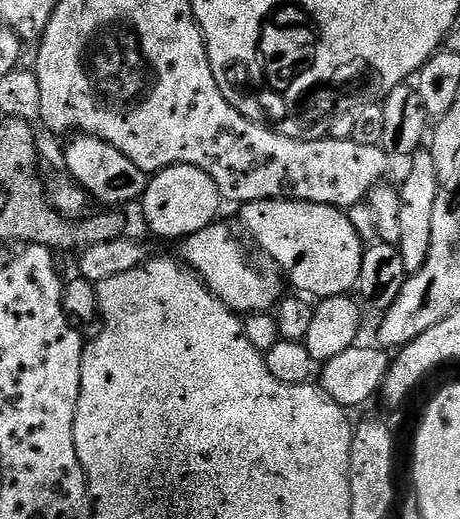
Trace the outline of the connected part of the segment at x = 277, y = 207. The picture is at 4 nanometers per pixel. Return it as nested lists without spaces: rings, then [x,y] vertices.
[[[266,199],[265,201],[253,201],[252,203],[242,204],[238,208],[239,211],[239,223],[247,230],[247,235],[280,267],[278,270],[285,276],[287,274],[286,282],[296,287],[296,292],[302,293],[304,296],[312,297],[316,300],[328,299],[329,297],[337,297],[338,295],[345,295],[356,290],[359,282],[359,274],[361,273],[361,261],[363,260],[363,252],[365,250],[365,240],[353,229],[353,225],[349,221],[346,210],[330,207],[324,203],[310,203],[309,201],[301,201],[300,199]]]

